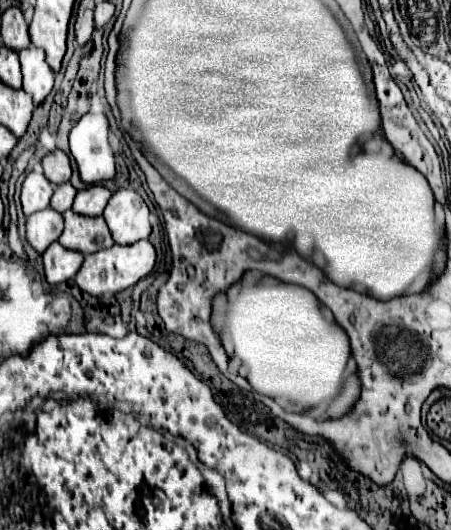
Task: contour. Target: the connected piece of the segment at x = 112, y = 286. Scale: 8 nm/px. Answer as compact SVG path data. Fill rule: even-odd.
M147 239L137 241L131 247L113 245L111 249L103 249L93 255L85 255L81 269L75 275L75 283L79 285L81 291L85 291L93 297L99 297L103 293L119 293L127 287L133 287L139 279L149 275L153 267L155 267L155 249Z

